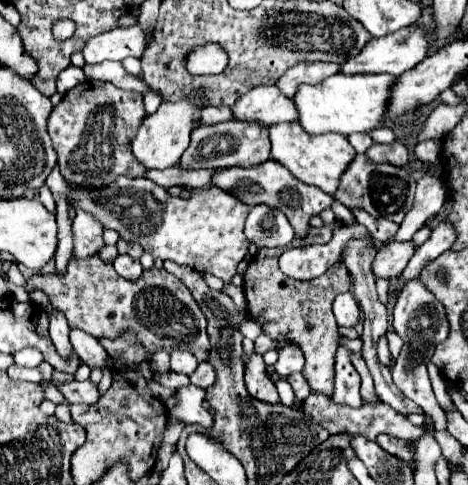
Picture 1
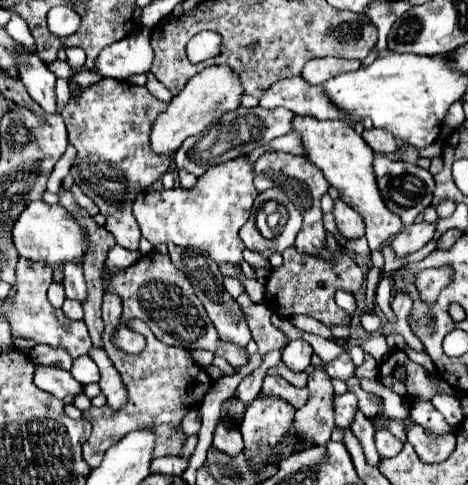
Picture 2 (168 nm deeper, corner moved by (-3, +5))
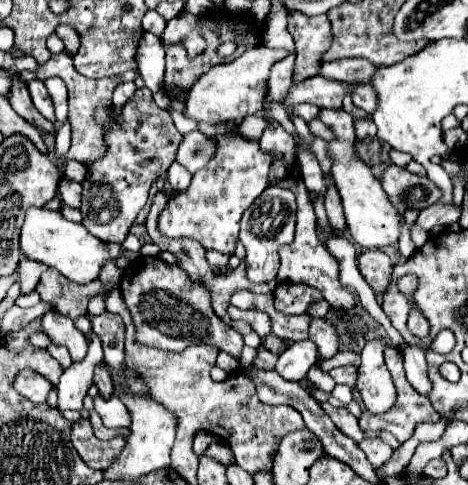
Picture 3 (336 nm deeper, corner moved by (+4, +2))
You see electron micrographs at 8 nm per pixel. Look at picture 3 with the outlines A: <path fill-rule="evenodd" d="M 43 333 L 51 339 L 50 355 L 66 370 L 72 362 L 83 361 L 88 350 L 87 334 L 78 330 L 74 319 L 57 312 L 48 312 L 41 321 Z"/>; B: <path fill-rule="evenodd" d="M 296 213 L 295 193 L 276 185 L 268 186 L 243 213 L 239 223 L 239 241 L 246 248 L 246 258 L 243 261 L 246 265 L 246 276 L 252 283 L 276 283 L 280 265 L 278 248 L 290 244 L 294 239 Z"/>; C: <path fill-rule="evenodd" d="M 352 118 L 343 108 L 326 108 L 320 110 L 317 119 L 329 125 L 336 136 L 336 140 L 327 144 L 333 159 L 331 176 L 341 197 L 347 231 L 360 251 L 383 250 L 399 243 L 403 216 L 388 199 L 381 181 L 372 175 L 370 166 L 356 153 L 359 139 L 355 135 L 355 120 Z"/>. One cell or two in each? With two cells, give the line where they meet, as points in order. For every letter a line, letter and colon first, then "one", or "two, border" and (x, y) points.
A: two, border (52, 344), (62, 345), (69, 352), (72, 361)
B: one
C: one

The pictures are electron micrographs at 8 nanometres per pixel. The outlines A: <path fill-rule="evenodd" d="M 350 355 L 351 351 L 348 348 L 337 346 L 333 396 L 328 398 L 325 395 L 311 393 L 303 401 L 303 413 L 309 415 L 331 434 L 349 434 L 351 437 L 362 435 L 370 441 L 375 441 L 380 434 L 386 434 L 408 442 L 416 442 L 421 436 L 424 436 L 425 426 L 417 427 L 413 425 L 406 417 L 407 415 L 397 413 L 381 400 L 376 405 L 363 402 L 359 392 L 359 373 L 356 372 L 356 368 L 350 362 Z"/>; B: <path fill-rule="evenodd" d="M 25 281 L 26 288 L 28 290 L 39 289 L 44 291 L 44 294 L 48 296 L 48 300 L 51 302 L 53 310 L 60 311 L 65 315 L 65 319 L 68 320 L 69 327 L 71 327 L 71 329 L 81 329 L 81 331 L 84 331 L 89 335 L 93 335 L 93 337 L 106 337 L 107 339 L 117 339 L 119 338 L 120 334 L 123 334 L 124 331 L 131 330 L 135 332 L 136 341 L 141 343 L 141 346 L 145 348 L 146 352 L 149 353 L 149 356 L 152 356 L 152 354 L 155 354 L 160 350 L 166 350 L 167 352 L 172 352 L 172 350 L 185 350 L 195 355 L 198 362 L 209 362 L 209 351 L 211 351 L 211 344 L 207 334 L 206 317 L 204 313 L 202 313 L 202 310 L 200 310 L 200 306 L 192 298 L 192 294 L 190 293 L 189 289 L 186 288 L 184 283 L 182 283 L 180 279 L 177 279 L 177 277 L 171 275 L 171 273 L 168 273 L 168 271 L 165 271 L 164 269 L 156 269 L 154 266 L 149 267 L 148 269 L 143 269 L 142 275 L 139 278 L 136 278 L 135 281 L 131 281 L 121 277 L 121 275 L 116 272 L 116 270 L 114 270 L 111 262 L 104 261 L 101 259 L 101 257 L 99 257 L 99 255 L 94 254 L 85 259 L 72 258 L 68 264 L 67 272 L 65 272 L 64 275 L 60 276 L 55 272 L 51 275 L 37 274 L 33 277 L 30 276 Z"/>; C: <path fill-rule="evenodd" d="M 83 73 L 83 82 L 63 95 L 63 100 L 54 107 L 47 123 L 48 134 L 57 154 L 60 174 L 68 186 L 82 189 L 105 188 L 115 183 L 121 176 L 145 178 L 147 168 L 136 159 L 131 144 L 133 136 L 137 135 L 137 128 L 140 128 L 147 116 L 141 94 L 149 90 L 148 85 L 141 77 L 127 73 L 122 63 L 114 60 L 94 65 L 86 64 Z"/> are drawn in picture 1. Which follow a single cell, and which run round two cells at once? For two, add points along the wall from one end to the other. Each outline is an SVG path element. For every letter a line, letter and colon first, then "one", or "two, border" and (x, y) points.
A: two, border (330, 398), (338, 404), (346, 404), (355, 408), (363, 402)
B: one
C: two, border (84, 79), (108, 81), (120, 88), (135, 90), (141, 93)

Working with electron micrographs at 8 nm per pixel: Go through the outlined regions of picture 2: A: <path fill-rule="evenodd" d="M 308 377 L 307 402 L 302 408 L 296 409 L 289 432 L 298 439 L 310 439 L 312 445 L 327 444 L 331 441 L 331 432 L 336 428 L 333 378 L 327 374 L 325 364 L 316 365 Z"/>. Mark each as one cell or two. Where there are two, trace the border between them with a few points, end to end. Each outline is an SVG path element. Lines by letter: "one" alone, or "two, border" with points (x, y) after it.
A: one

